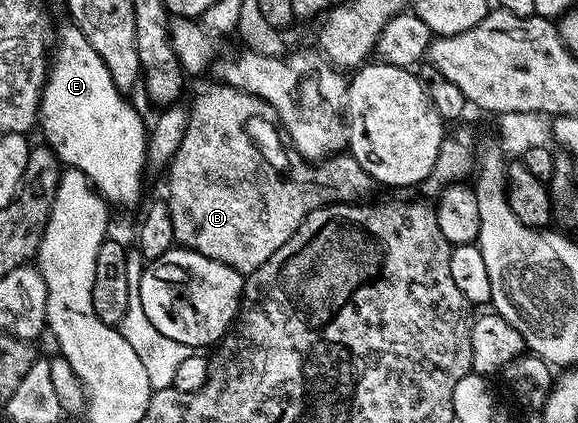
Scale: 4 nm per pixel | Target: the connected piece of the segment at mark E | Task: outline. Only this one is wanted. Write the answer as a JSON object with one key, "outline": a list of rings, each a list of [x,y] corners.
{"outline":[[[60,34],[49,63],[47,84],[43,86],[43,96],[39,102],[38,126],[43,127],[46,146],[54,151],[60,164],[85,173],[95,190],[105,199],[111,195],[111,187],[135,187],[135,175],[145,175],[147,164],[147,138],[149,127],[143,124],[141,116],[135,112],[128,96],[113,85],[105,61],[94,57],[71,59],[71,39]]]}

